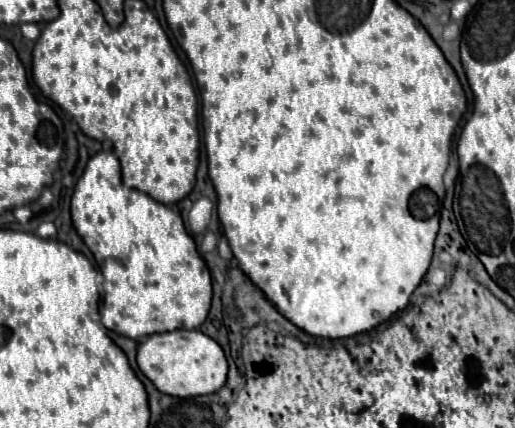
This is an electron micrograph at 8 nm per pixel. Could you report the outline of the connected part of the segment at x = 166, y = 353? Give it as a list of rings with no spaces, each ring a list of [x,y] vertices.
[[[177,329],[169,333],[149,335],[145,341],[141,341],[137,349],[137,363],[139,369],[155,383],[161,393],[181,397],[207,395],[219,391],[225,385],[229,371],[229,363],[221,345],[209,335],[195,329]]]

